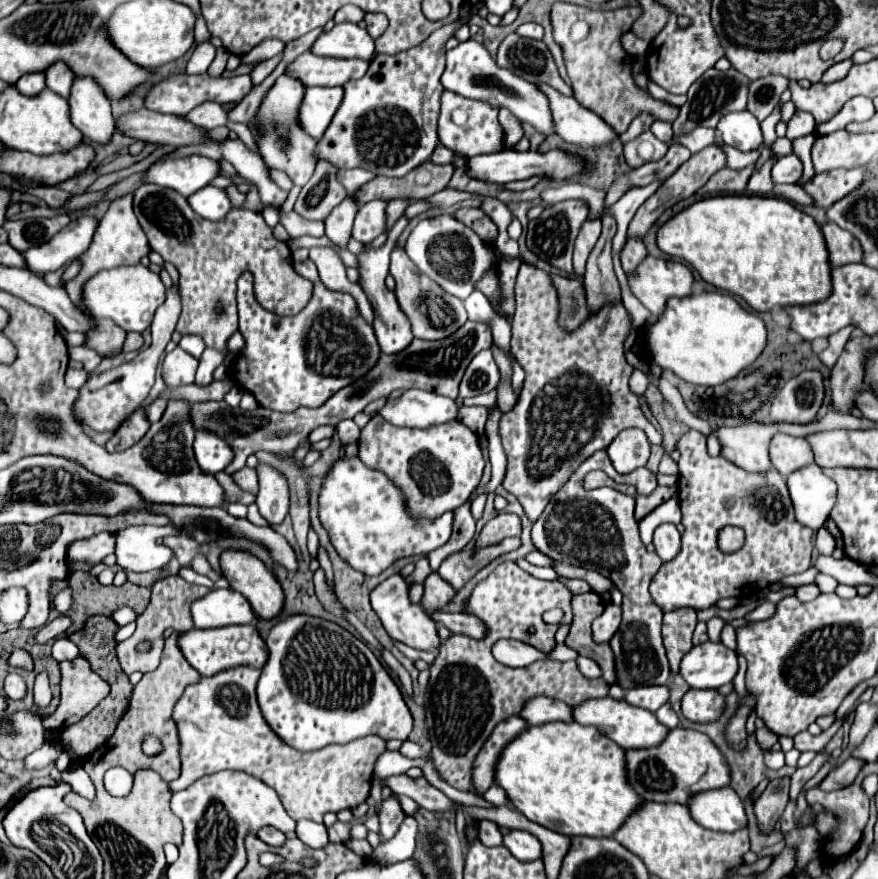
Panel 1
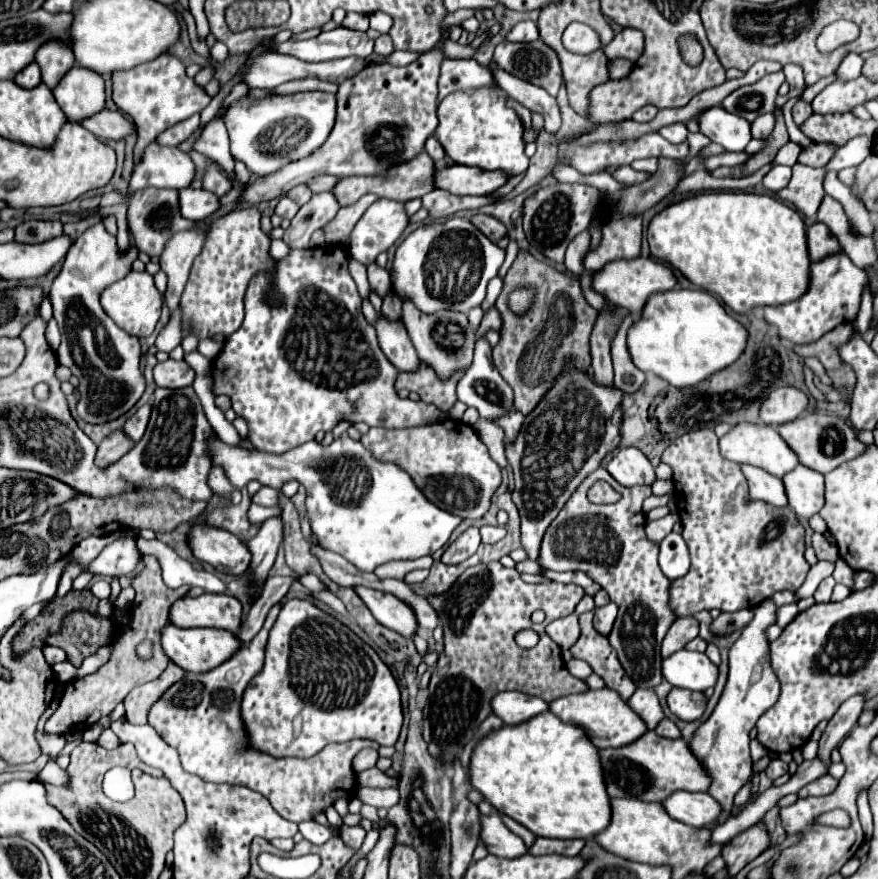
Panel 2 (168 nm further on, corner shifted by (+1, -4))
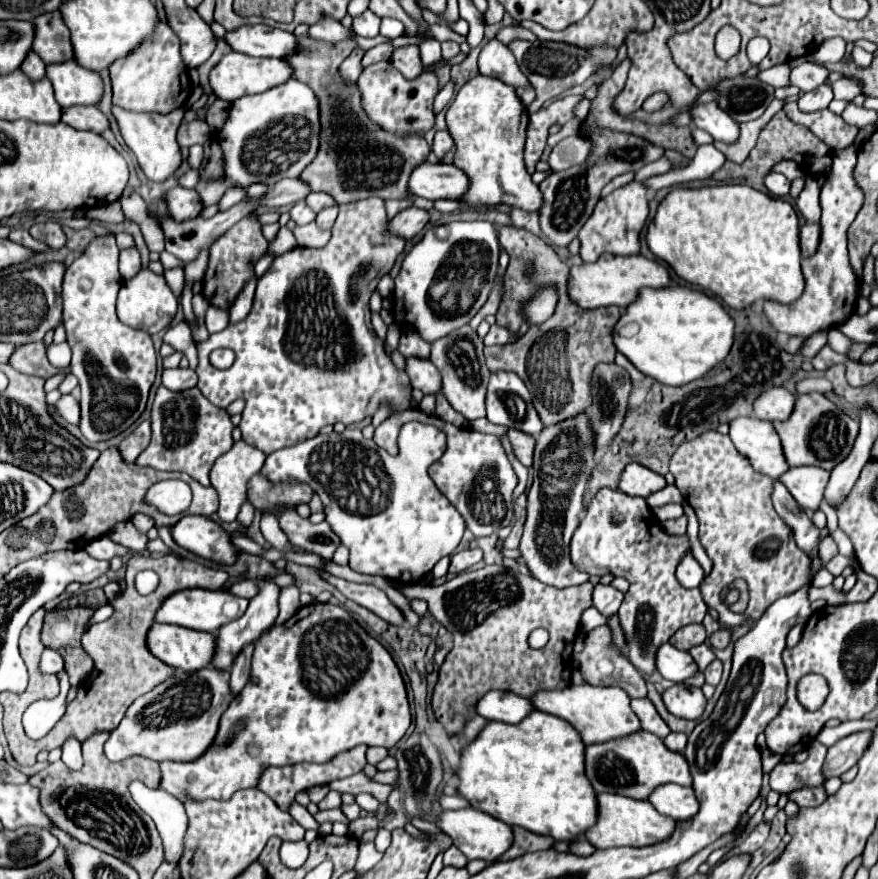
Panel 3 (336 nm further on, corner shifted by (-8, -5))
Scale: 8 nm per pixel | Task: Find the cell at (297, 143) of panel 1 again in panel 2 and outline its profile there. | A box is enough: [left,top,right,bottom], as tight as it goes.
[287,186,311,206]

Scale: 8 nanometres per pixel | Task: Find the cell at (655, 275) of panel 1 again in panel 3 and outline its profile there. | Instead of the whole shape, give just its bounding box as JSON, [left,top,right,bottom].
[570,253,670,309]

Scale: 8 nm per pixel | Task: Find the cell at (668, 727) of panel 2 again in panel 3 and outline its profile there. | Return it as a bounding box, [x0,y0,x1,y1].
[664,733,688,751]

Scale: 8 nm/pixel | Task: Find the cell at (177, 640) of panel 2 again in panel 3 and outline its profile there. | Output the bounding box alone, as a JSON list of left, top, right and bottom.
[148,623,214,671]

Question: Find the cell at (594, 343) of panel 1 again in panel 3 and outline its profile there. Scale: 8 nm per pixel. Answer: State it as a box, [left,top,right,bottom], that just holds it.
[520,413,596,589]

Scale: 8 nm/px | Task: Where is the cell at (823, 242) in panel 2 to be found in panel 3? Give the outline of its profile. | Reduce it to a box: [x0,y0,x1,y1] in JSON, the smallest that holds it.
[800,223,820,257]

